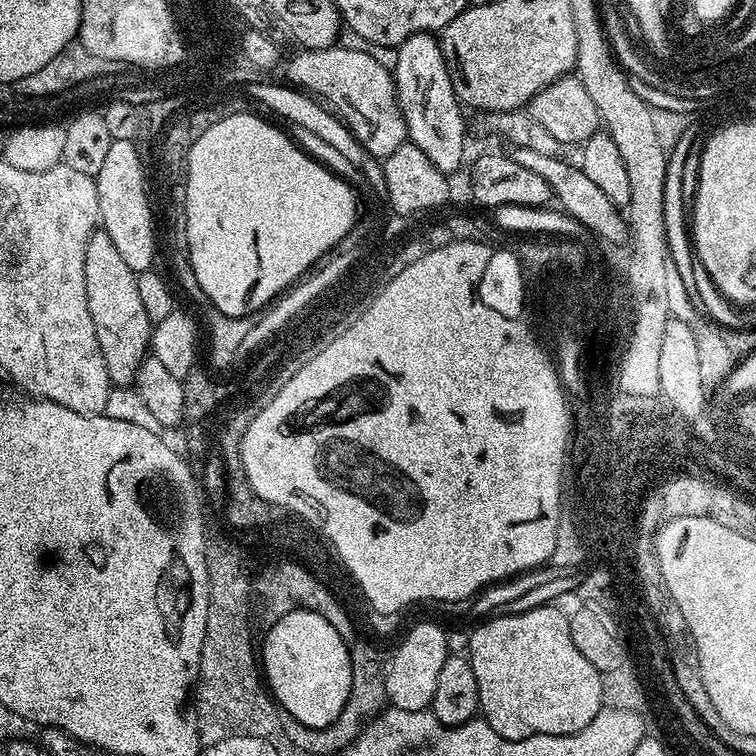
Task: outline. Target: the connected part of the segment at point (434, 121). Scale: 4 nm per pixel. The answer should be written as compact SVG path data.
M415 32L397 48L397 66L394 69L396 102L405 120L407 139L438 170L453 174L464 160L464 116L462 105L454 94L448 67L440 49L439 39L431 32Z

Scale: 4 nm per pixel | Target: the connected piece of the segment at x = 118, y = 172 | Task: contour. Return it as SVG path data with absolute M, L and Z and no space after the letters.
M127 140L111 141L106 150L106 158L102 161L102 170L98 170L94 179L98 190L99 223L102 225L102 230L110 234L114 246L118 249L118 254L122 254L126 266L130 266L130 270L134 270L138 274L149 271L155 265L152 263L158 260L158 228L154 223L154 205L144 201L144 191L142 191L142 185L140 185L140 164L136 164L136 152L132 152L131 143Z

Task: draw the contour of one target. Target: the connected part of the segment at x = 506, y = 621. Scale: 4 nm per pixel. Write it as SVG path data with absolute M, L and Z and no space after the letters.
M547 606L526 610L525 613L496 614L483 622L477 623L476 626L476 629L471 629L466 655L470 666L474 666L474 678L478 678L478 698L480 699L482 718L502 738L507 740L525 740L527 736L537 736L538 734L569 736L586 726L590 726L590 722L594 722L594 718L598 715L600 709L605 707L605 677L594 666L590 666L590 662L586 662L586 657L580 653L578 646L574 646L574 638L570 638L568 616L564 612L559 612L553 606Z

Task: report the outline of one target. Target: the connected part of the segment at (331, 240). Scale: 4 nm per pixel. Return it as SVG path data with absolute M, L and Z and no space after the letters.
M247 118L224 120L224 125L221 128L212 128L208 132L208 136L203 136L201 145L194 148L192 156L193 182L190 186L186 186L185 192L188 257L193 264L194 274L198 278L198 286L202 286L204 291L204 300L211 307L222 310L222 314L227 316L252 316L259 313L265 306L271 305L281 293L291 289L309 271L307 268L316 259L319 261L321 258L326 257L336 244L351 231L358 220L356 200L352 197L351 192L353 189L335 172L325 168L319 160L297 148L287 133L277 130L274 126L258 126L258 121Z

